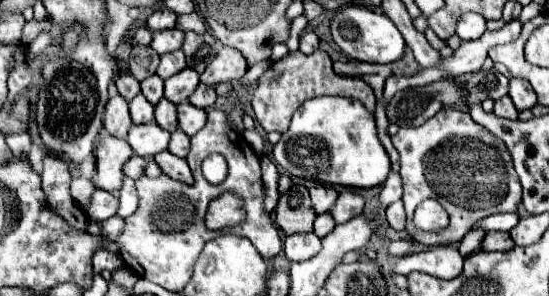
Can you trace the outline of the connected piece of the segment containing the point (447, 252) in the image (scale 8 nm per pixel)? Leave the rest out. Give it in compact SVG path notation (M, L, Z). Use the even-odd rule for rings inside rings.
M435 246L425 252L407 254L403 258L395 260L393 270L397 274L411 274L411 272L423 272L435 278L451 280L463 270L463 256L457 248L451 246Z

